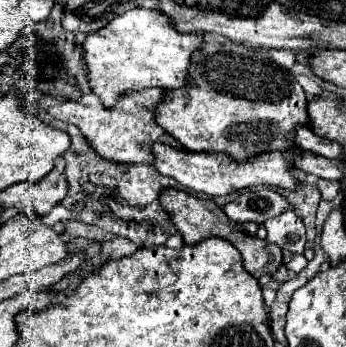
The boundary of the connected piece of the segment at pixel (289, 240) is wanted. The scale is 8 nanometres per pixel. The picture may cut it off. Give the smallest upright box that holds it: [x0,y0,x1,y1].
[265,208,305,254]

